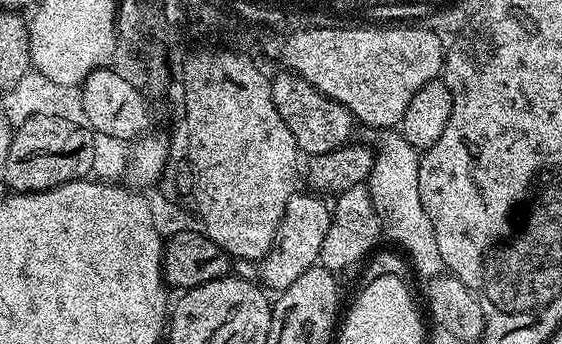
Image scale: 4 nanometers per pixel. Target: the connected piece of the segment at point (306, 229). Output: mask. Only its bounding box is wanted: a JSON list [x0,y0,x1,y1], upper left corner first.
[257,190,332,294]

